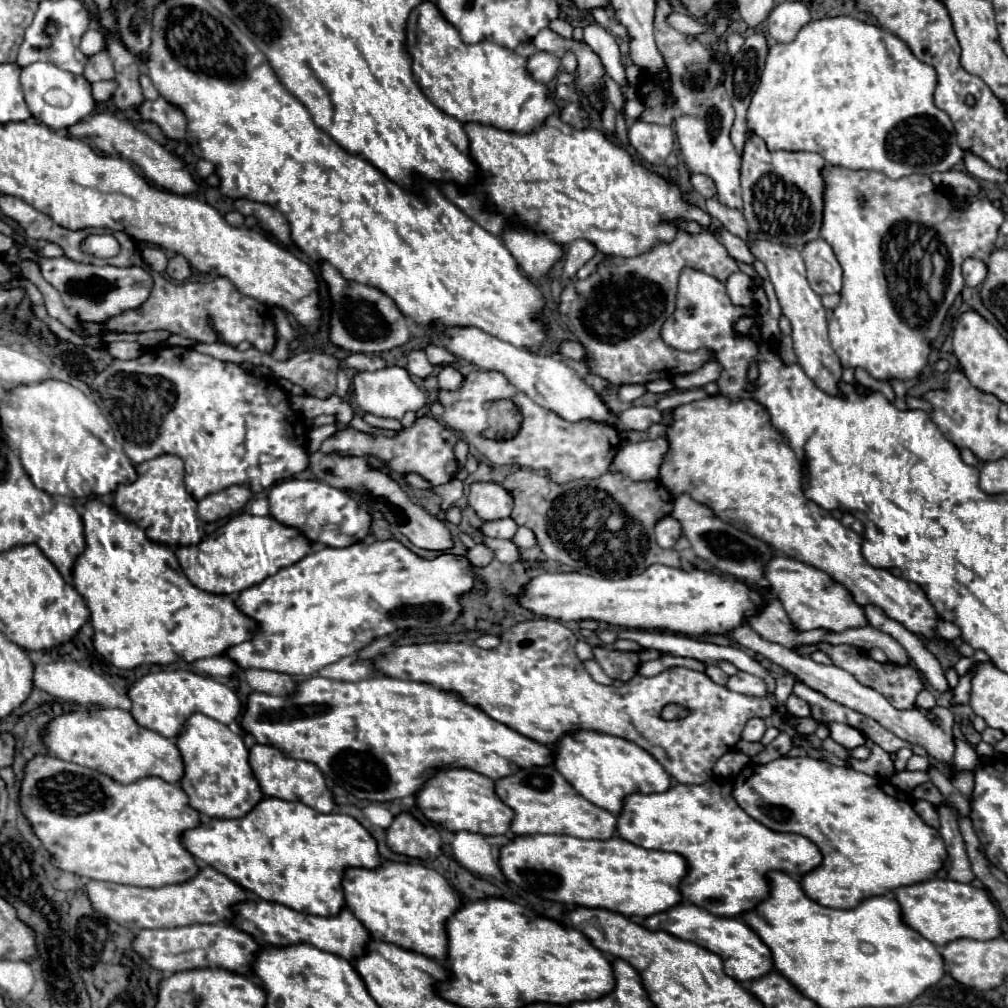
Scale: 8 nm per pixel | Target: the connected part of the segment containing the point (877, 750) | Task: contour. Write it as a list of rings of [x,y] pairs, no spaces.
[[[873,745],[873,749],[871,749],[871,757],[869,757],[867,761],[859,761],[859,759],[849,757],[847,763],[849,763],[855,771],[871,773],[873,777],[889,779],[889,777],[895,773],[895,769],[893,769],[893,761],[891,761],[889,753],[883,751],[879,745]]]

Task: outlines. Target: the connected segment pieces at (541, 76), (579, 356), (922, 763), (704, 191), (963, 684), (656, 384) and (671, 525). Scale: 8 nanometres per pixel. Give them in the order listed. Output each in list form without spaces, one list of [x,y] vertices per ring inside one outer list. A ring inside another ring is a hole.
[[[535,53],[533,57],[529,57],[529,63],[527,63],[527,69],[531,73],[533,79],[545,83],[545,85],[551,85],[549,81],[553,81],[557,77],[557,71],[559,71],[559,57],[555,57],[553,53]]]
[[[573,341],[563,343],[563,347],[561,347],[561,355],[563,355],[563,357],[567,357],[567,359],[581,361],[581,363],[585,361],[585,349],[583,349],[583,345],[573,343]]]
[[[913,755],[909,761],[907,761],[907,771],[927,771],[931,767],[929,763],[929,757]]]
[[[691,175],[693,187],[703,195],[703,197],[715,197],[715,183],[707,175]]]
[[[967,671],[961,679],[959,685],[953,689],[953,699],[951,705],[965,705],[969,702],[971,692],[971,679],[973,679],[973,671]]]
[[[651,381],[651,385],[647,385],[649,393],[657,393],[657,395],[667,395],[675,389],[675,385],[671,381]]]
[[[663,517],[663,521],[659,521],[655,525],[657,545],[663,549],[671,549],[677,543],[679,535],[681,535],[681,525],[673,517]]]

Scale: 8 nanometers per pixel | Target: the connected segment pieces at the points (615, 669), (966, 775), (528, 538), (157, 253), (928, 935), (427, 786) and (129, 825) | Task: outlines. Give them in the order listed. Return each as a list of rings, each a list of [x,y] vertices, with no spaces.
[[[595,647],[593,655],[595,655],[597,663],[603,667],[603,671],[611,679],[619,679],[619,681],[629,681],[631,677],[635,677],[637,671],[639,671],[639,665],[641,665],[639,653]]]
[[[969,771],[957,773],[957,777],[953,779],[953,785],[955,785],[965,797],[971,797],[971,791],[973,791],[973,773],[969,773]]]
[[[519,527],[517,533],[515,533],[515,537],[513,537],[513,543],[515,543],[517,547],[529,549],[529,547],[535,547],[535,545],[537,545],[537,539],[535,539],[535,535],[533,535],[531,529],[527,529],[527,527]]]
[[[145,247],[145,249],[143,249],[143,261],[145,261],[153,271],[163,273],[169,259],[167,259],[167,255],[165,255],[163,249],[159,249],[159,247]]]
[[[931,879],[931,881],[899,887],[893,891],[893,895],[901,905],[903,921],[937,947],[961,937],[987,941],[1001,935],[1001,927],[999,927],[1001,919],[997,907],[991,903],[989,895],[983,889],[975,889],[973,885],[965,885],[949,879]]]
[[[441,769],[415,793],[415,807],[429,823],[453,833],[469,831],[479,835],[503,835],[509,831],[513,811],[495,795],[493,779],[471,769]]]
[[[35,755],[23,769],[25,777],[19,789],[19,807],[33,833],[51,853],[51,863],[57,869],[75,873],[83,879],[109,881],[135,887],[163,887],[183,883],[197,873],[193,855],[181,845],[179,835],[185,829],[199,825],[199,813],[189,805],[187,795],[179,785],[171,785],[159,777],[143,777],[135,783],[121,785],[111,777],[67,763],[49,755]]]

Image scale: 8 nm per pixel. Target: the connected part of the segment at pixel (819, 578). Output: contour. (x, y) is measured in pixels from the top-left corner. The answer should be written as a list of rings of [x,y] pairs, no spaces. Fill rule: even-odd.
[[[775,555],[767,563],[765,579],[771,587],[771,591],[777,595],[777,599],[783,603],[785,613],[789,615],[789,621],[799,631],[813,631],[813,629],[825,629],[833,633],[843,633],[851,627],[863,627],[867,625],[867,619],[863,615],[863,607],[859,607],[849,591],[835,583],[827,573],[805,565],[801,561]]]

